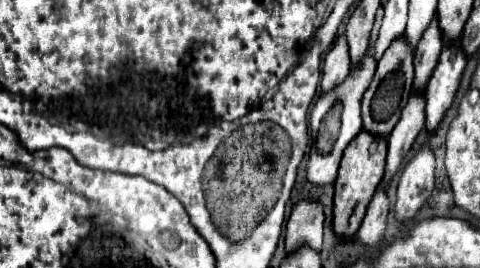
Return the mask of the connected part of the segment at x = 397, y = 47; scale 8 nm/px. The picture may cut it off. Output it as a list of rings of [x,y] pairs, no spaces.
[[[400,38],[400,42],[394,42],[392,48],[388,48],[384,52],[384,58],[378,62],[372,82],[362,96],[362,130],[366,130],[368,134],[386,138],[394,130],[394,126],[400,118],[400,112],[406,106],[408,96],[410,96],[412,58],[414,58],[414,52],[408,50],[408,46],[404,46],[404,38]]]

